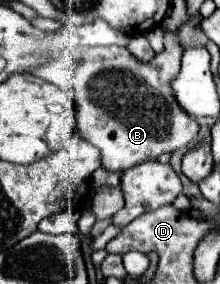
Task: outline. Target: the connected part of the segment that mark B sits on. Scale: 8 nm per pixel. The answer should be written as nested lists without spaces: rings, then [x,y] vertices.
[[[163,27],[163,35],[165,49],[149,63],[139,63],[125,47],[83,47],[73,53],[63,51],[57,59],[31,71],[31,75],[53,83],[73,99],[77,129],[89,143],[101,149],[101,163],[109,171],[125,171],[161,153],[187,149],[197,137],[197,121],[177,109],[169,89],[183,49],[173,31]]]

